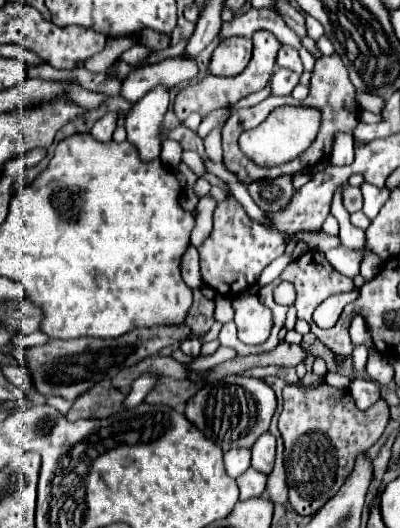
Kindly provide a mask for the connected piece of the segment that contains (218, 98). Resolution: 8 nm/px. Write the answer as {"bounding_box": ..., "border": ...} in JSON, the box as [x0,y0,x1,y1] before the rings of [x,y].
{"bounding_box":[174,30,280,120],"border":[[[258,30],[258,34],[254,34],[252,40],[254,40],[254,54],[252,54],[252,60],[242,74],[238,74],[234,78],[220,78],[220,76],[208,74],[206,78],[198,80],[196,84],[190,84],[188,88],[178,92],[178,96],[174,100],[174,112],[180,120],[184,120],[190,112],[198,112],[200,116],[206,116],[210,110],[228,108],[228,106],[236,104],[240,98],[244,98],[252,92],[258,92],[268,84],[268,80],[274,72],[274,62],[276,62],[276,54],[280,50],[280,42],[274,34],[264,32],[264,30]]]}

